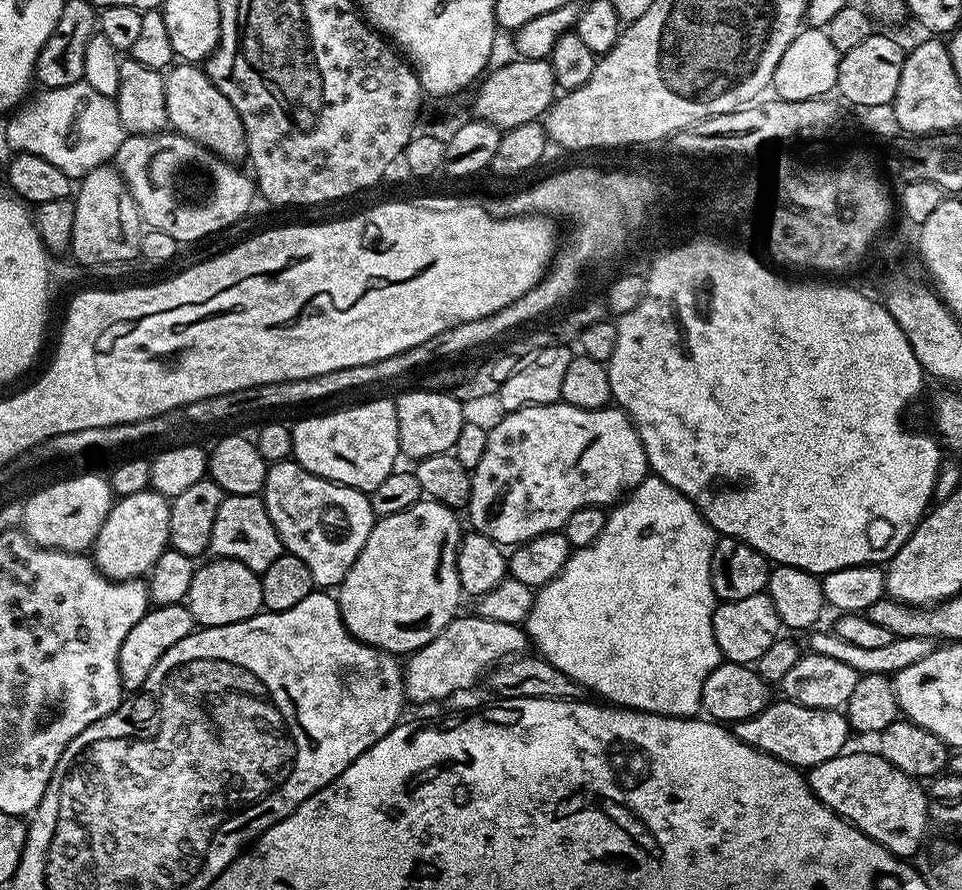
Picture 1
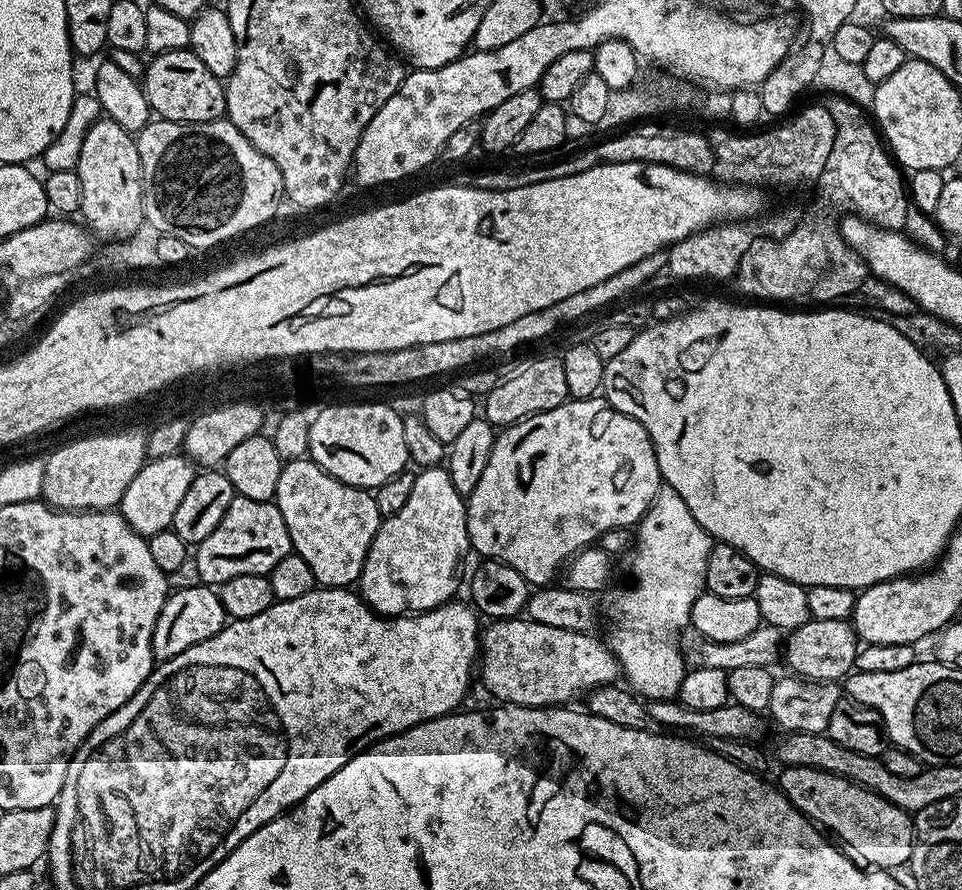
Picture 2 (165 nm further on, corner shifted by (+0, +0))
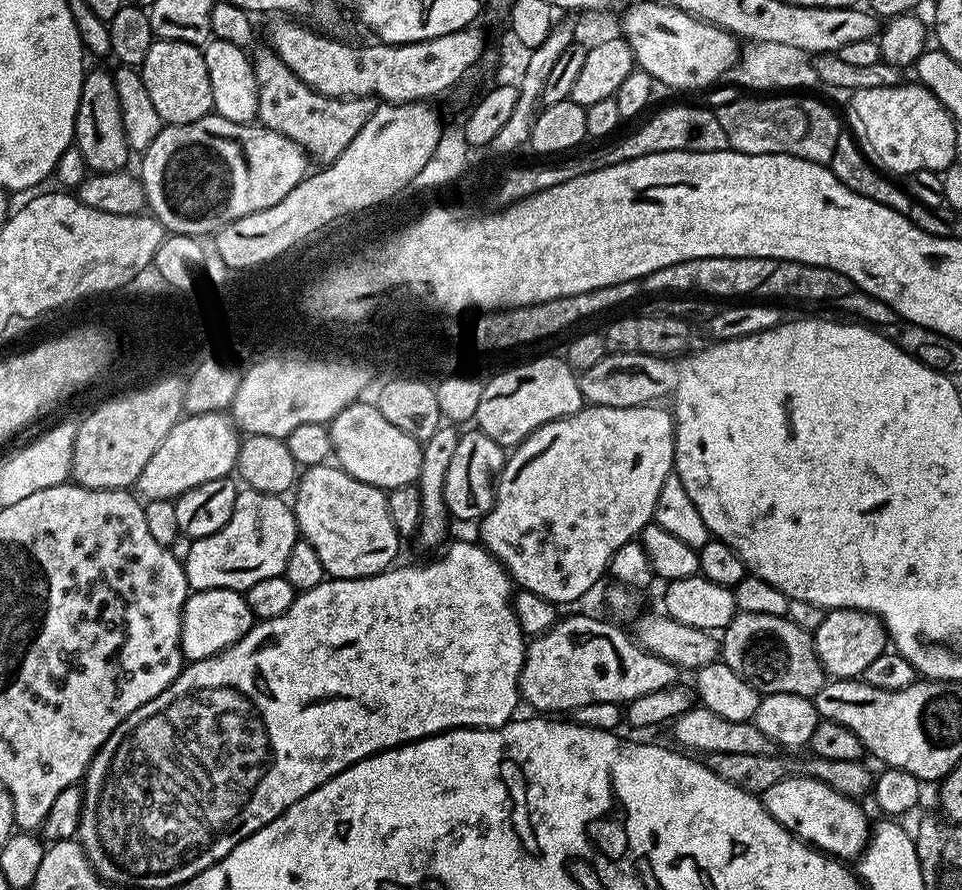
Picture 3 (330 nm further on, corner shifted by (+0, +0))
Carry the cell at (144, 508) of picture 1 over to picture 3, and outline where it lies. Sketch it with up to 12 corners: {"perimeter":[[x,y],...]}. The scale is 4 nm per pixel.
{"perimeter":[[224,412],[176,421],[146,462],[139,495],[172,500],[237,467]]}

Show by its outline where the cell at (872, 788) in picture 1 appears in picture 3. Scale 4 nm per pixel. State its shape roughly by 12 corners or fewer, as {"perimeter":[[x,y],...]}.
{"perimeter":[[789,774],[762,799],[787,832],[855,861],[870,819],[826,782]]}

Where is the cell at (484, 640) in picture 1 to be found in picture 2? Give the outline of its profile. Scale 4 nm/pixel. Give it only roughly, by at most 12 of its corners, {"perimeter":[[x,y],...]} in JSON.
{"perimeter":[[492,620],[478,680],[501,705],[568,706],[620,665],[595,635]]}

